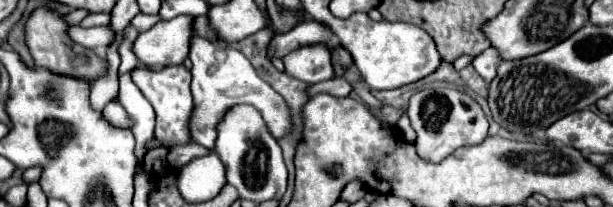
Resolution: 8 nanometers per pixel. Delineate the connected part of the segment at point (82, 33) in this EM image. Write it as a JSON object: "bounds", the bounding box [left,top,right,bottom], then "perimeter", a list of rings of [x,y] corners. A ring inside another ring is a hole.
{"bounds":[70,26,116,50],"perimeter":[[[74,26],[70,28],[70,36],[74,42],[78,44],[84,44],[86,48],[94,48],[94,50],[106,50],[116,34],[110,32],[112,28],[106,28],[106,26],[98,26],[98,28],[82,28],[82,26]]]}

